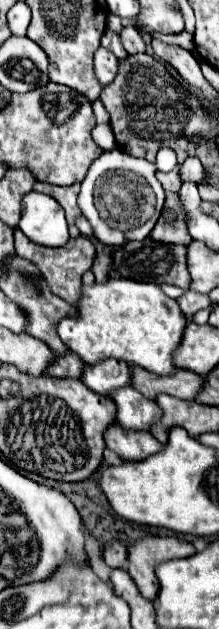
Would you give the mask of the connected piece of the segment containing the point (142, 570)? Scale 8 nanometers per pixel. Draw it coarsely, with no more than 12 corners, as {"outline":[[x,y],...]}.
{"outline":[[147,536],[129,548],[127,572],[155,602],[155,566],[195,554],[177,538]]}

